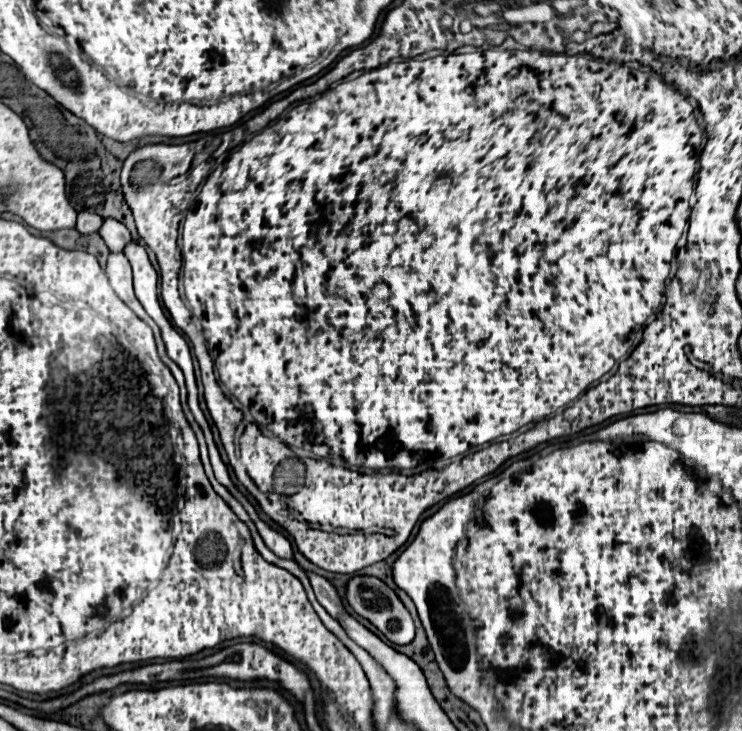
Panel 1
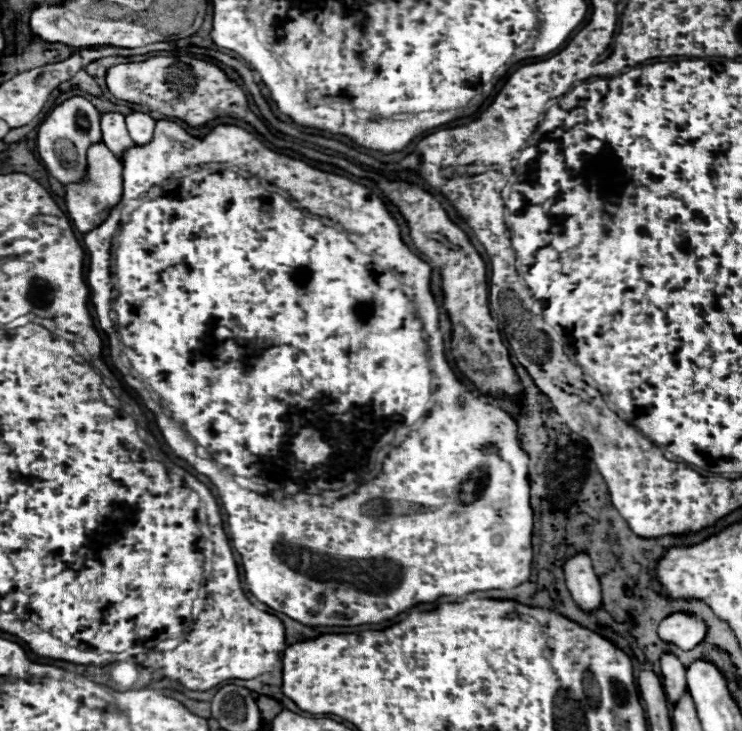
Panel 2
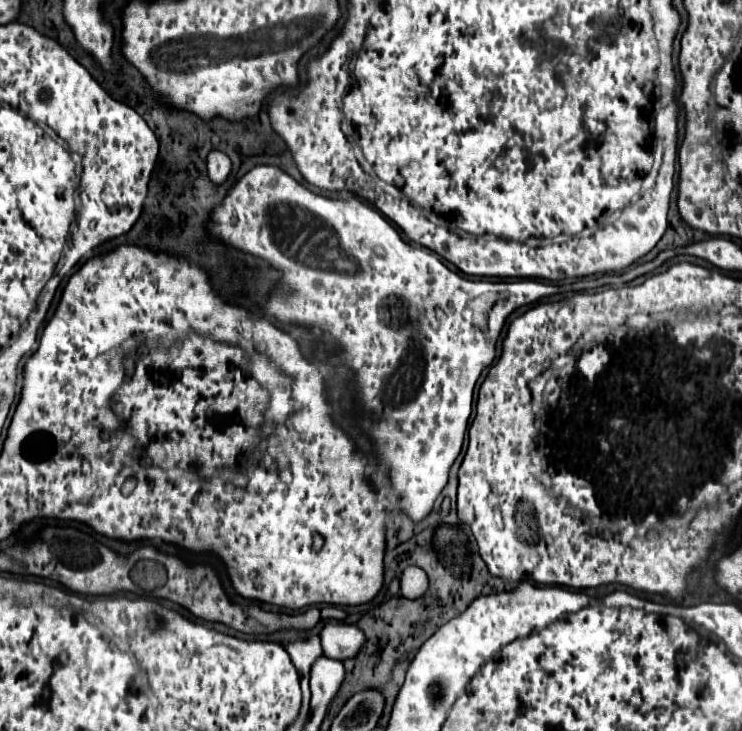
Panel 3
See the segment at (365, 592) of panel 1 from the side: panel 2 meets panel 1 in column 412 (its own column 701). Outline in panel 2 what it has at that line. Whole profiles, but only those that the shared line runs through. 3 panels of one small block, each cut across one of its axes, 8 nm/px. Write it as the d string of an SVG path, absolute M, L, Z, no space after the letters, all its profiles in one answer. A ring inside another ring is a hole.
M670 614L658 626L658 638L674 644L680 650L692 650L706 634L706 626L700 618L688 614Z

